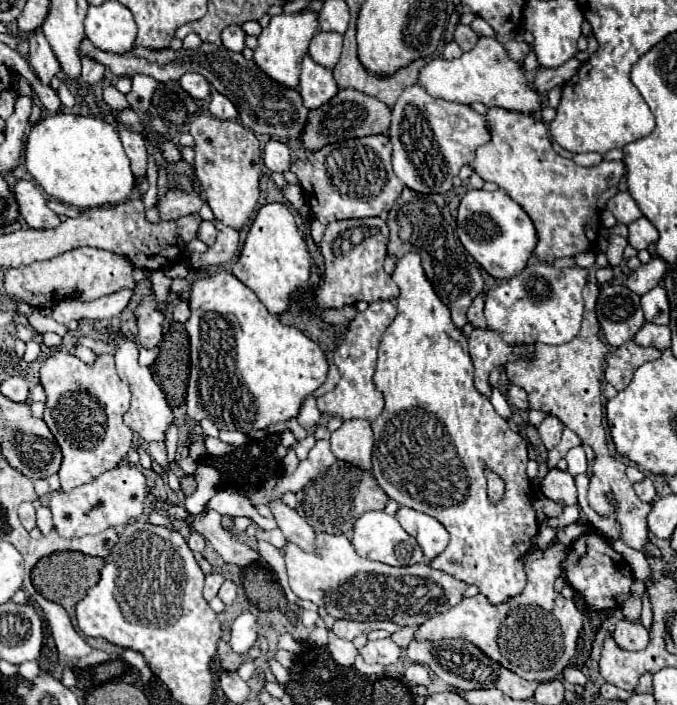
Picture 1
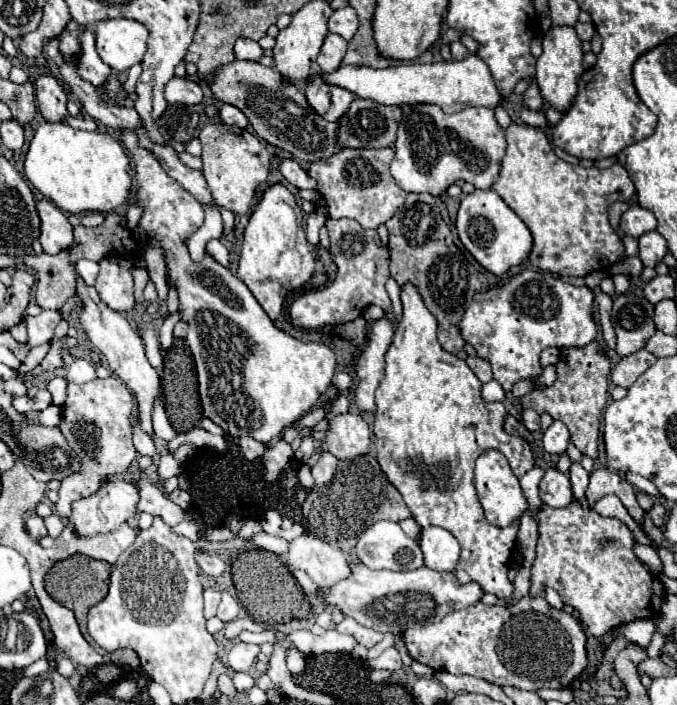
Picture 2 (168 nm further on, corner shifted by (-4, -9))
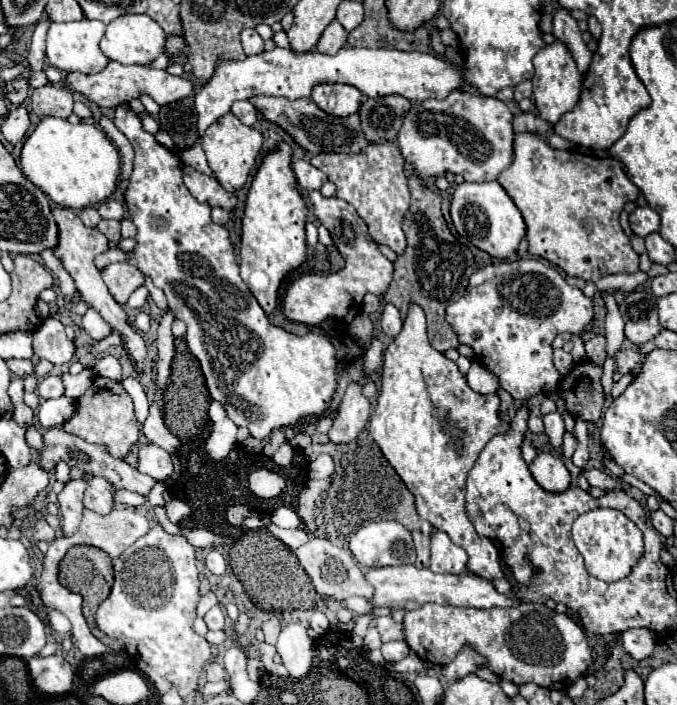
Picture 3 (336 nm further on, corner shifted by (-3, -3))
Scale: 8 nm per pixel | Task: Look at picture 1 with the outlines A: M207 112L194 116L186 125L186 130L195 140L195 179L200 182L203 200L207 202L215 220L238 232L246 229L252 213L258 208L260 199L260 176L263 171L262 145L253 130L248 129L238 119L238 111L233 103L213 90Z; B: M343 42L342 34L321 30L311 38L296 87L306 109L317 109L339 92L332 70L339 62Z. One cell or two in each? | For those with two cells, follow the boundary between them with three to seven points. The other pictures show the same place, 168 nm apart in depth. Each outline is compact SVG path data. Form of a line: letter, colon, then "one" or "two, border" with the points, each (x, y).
A: two, border (206, 112), (221, 119), (237, 119)
B: two, border (307, 54), (316, 62), (331, 70)

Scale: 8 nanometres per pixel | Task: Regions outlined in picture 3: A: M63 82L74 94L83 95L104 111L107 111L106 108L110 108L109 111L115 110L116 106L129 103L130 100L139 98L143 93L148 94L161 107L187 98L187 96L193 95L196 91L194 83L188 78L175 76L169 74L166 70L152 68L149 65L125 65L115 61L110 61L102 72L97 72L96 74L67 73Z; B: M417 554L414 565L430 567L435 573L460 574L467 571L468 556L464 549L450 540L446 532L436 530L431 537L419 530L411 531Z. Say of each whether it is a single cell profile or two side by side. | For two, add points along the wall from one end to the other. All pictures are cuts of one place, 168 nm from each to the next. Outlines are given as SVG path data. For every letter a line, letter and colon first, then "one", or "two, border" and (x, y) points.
A: one
B: two, border (431, 537), (429, 540), (429, 566)

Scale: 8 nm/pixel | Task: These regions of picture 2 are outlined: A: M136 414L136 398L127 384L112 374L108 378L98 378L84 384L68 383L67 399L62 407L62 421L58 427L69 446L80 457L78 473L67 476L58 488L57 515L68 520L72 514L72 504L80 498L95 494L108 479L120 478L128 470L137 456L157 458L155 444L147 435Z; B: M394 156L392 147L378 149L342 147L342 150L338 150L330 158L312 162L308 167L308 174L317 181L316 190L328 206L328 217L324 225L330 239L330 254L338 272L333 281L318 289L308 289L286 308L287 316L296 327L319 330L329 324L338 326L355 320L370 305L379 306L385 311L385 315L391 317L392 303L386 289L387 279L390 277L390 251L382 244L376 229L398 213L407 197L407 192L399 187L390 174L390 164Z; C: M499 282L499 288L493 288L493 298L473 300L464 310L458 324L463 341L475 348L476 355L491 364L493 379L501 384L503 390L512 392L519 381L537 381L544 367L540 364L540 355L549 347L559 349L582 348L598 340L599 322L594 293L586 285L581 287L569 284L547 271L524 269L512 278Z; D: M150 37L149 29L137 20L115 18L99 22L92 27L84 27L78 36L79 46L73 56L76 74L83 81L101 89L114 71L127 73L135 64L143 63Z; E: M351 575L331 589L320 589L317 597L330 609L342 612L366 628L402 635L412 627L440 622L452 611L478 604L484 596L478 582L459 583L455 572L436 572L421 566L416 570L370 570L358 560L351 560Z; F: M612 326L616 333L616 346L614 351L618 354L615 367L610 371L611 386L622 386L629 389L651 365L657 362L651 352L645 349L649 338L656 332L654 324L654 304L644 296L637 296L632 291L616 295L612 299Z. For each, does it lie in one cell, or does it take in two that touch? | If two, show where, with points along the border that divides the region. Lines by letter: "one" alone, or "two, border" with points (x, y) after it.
A: two, border (135, 415), (131, 419), (131, 438), (138, 455)
B: two, border (328, 217), (351, 217), (363, 227), (375, 229)
C: one
D: two, border (93, 28), (95, 49), (98, 56), (113, 71)
E: one
F: two, border (644, 349), (641, 348), (617, 358)

